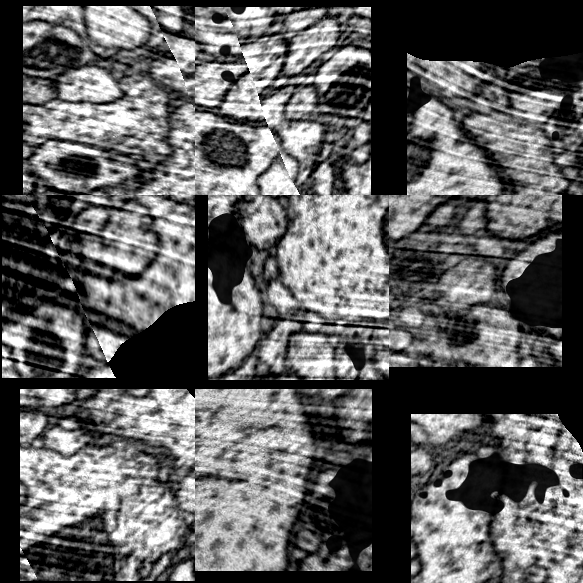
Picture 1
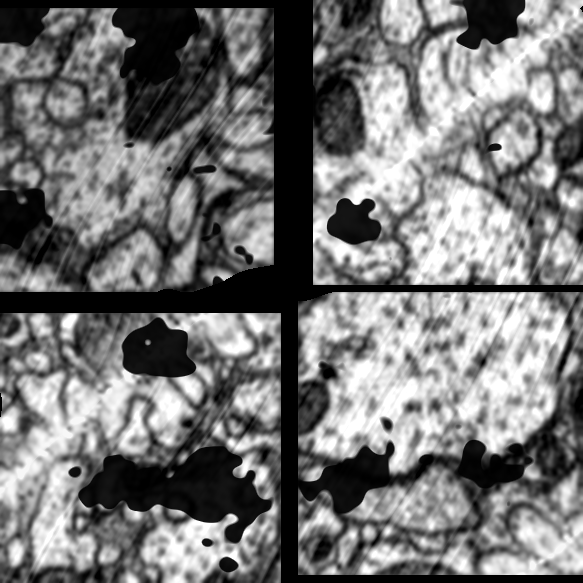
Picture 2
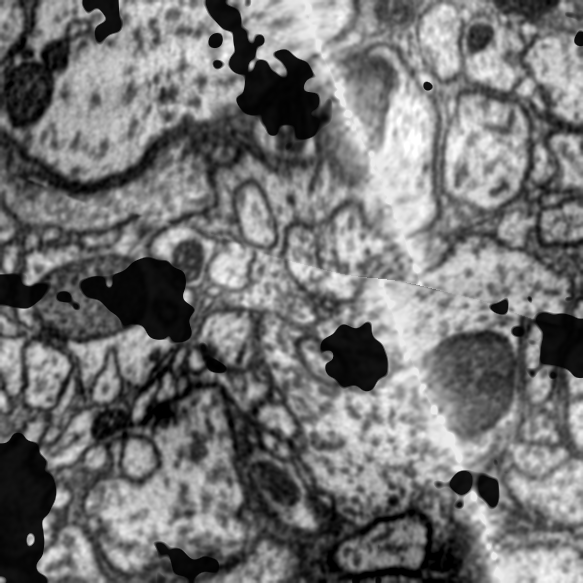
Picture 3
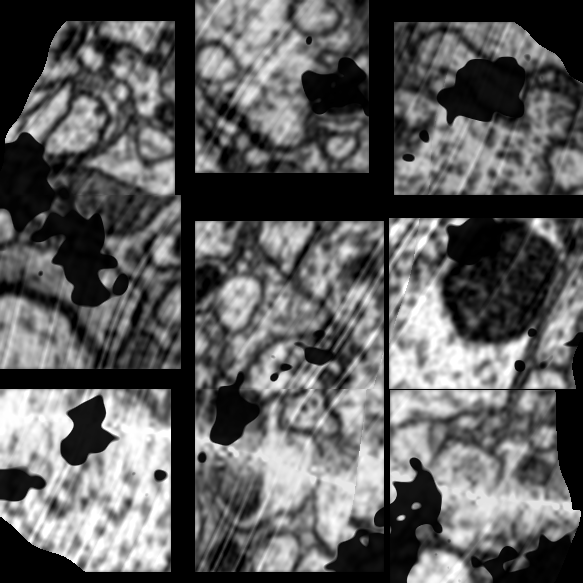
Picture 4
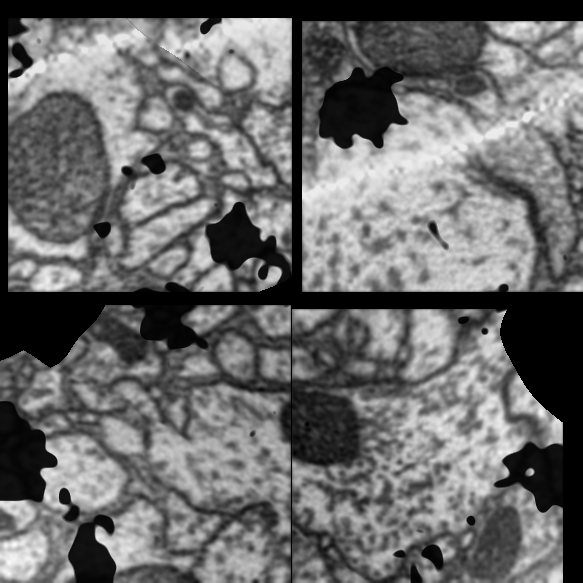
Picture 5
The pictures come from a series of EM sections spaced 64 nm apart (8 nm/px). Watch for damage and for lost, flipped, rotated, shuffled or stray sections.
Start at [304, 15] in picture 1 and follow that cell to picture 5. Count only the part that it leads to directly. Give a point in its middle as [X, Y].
[166, 262]

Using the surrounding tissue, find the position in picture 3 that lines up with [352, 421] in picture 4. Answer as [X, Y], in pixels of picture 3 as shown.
[458, 259]

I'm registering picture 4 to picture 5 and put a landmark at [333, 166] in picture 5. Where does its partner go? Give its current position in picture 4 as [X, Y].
[95, 561]

